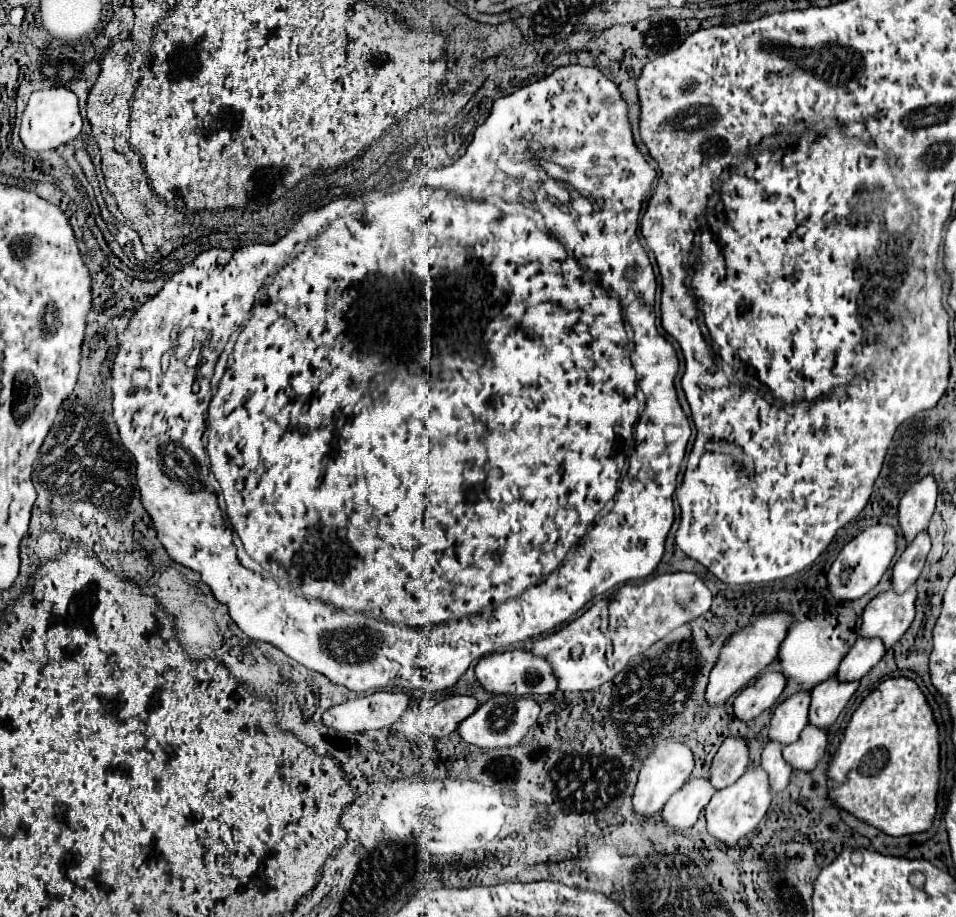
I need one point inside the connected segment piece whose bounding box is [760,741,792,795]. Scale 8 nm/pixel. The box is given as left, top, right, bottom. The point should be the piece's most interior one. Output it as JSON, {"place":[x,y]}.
{"place":[779,771]}

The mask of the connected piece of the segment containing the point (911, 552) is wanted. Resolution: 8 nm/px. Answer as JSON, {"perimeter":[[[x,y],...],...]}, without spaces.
{"perimeter":[[[920,533],[912,545],[906,547],[906,551],[900,555],[892,569],[892,589],[896,593],[904,593],[908,587],[916,583],[920,577],[920,571],[924,567],[926,555],[930,551],[930,537],[928,533]]]}

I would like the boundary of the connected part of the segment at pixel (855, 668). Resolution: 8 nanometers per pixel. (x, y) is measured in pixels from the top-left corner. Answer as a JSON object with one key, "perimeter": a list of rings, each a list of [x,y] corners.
{"perimeter":[[[858,637],[854,647],[840,663],[836,677],[846,683],[860,681],[884,657],[884,653],[886,653],[886,647],[880,645],[880,641],[864,641],[862,637]]]}

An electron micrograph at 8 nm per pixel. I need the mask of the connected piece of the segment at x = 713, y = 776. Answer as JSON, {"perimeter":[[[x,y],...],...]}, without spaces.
{"perimeter":[[[728,737],[710,767],[710,783],[714,789],[722,789],[732,785],[740,775],[744,775],[748,767],[748,749],[742,737]]]}

